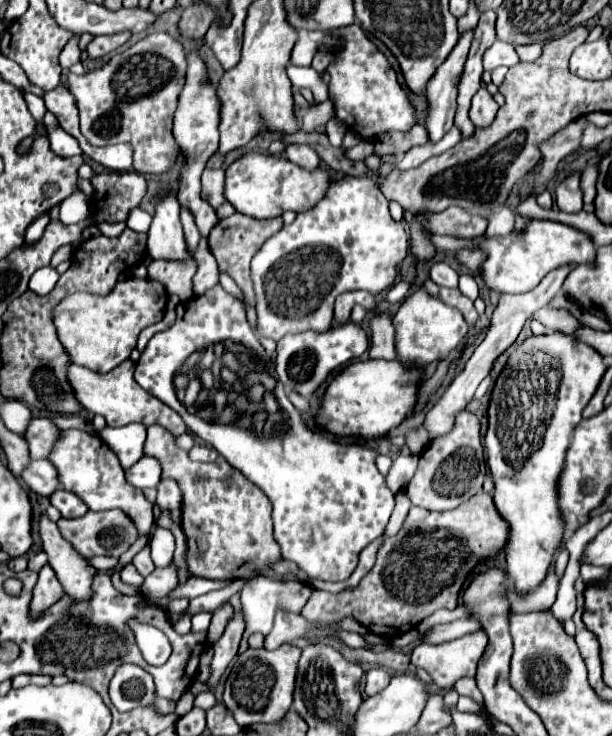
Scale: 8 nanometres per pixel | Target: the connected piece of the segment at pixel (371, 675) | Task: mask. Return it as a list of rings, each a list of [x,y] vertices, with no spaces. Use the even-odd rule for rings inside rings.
[[[370,668],[368,670],[368,676],[366,676],[366,688],[364,688],[364,692],[368,696],[374,696],[374,694],[382,692],[388,686],[390,678],[392,676],[384,668]]]

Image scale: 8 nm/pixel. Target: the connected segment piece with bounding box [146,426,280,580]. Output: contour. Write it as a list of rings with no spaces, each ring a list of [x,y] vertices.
[[[162,426],[148,428],[146,454],[160,462],[162,478],[174,478],[182,488],[182,530],[188,540],[186,562],[192,576],[210,580],[228,580],[228,578],[246,578],[252,570],[260,570],[276,578],[272,572],[272,564],[280,560],[280,548],[272,536],[272,504],[270,498],[254,482],[250,482],[246,476],[242,476],[242,472],[232,468],[222,456],[218,456],[216,462],[208,464],[192,462],[184,450],[176,448],[174,436],[166,432]]]

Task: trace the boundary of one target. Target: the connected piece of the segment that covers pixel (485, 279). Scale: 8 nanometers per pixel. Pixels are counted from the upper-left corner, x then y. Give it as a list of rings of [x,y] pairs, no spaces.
[[[532,220],[522,232],[510,232],[504,236],[474,236],[474,238],[454,238],[454,236],[438,236],[432,234],[432,242],[438,250],[482,250],[486,252],[486,260],[480,264],[478,278],[492,292],[528,292],[534,288],[550,270],[564,264],[588,264],[594,262],[596,246],[592,240],[566,224],[554,220]]]

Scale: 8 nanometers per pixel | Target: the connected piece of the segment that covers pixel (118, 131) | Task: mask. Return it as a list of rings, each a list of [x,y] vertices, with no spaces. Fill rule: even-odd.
[[[166,32],[148,34],[124,52],[112,56],[106,66],[76,76],[68,72],[70,92],[74,92],[80,110],[80,130],[92,146],[114,146],[128,142],[134,150],[134,170],[140,174],[160,174],[180,160],[180,148],[172,136],[172,118],[186,76],[186,52],[182,44]]]

